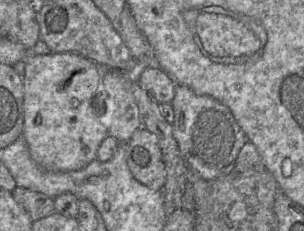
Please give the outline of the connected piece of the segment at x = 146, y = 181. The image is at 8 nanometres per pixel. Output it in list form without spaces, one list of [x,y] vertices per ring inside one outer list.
[[[145,127],[137,129],[126,145],[127,165],[132,176],[152,190],[162,191],[166,168],[157,137]]]

